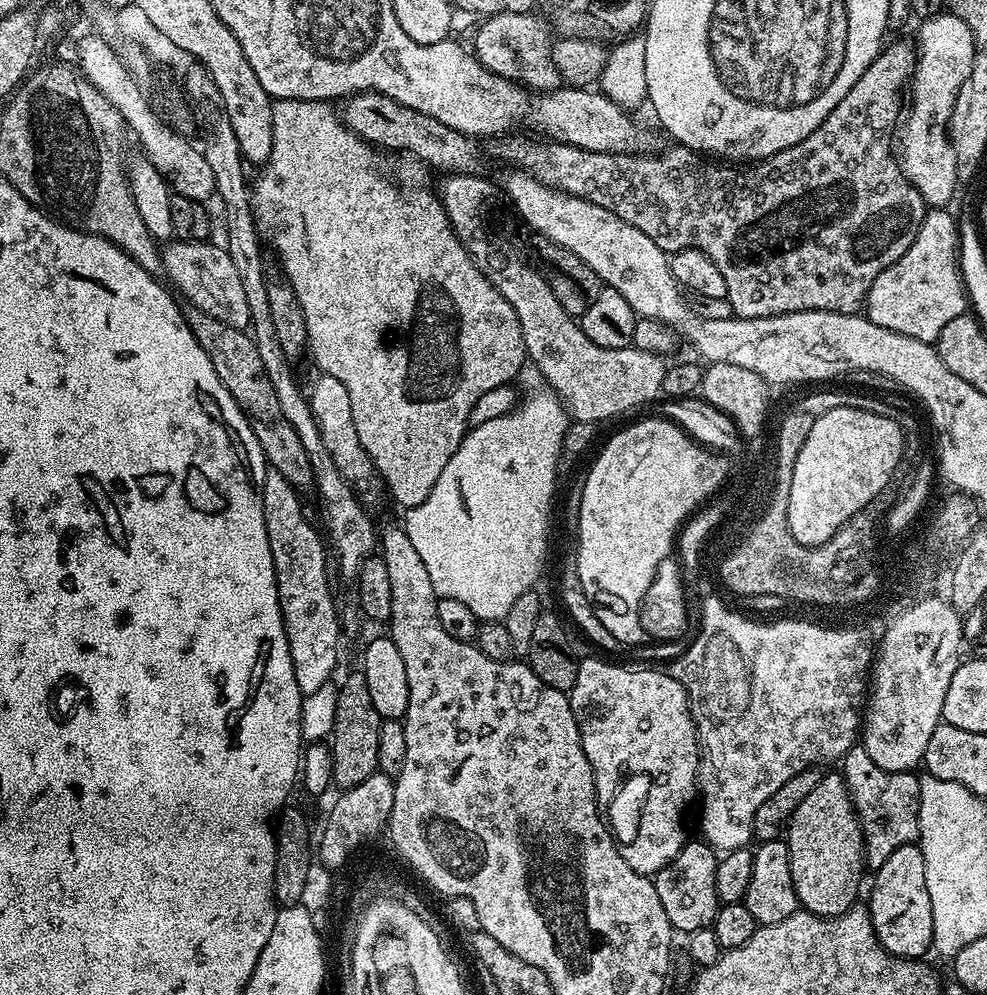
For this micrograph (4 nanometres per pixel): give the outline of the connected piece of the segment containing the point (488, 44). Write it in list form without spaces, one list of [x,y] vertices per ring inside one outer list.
[[[503,12],[479,21],[474,55],[481,66],[496,76],[515,80],[529,90],[553,90],[562,81],[552,61],[554,36],[548,33],[548,24],[532,12]]]

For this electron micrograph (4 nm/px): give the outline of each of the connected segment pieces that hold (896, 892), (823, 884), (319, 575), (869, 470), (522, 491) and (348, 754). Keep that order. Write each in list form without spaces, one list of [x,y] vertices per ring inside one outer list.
[[[903,844],[898,846],[898,850],[894,850],[894,854],[890,854],[890,858],[886,858],[886,862],[882,862],[882,866],[875,869],[874,876],[876,881],[872,884],[872,897],[866,901],[868,917],[872,920],[874,926],[874,934],[878,938],[878,942],[883,946],[891,956],[901,956],[903,960],[914,960],[924,958],[927,952],[932,948],[932,931],[934,930],[934,914],[932,913],[932,903],[930,902],[930,890],[926,890],[926,862],[922,858],[922,850],[916,844]]]
[[[824,774],[818,786],[799,803],[789,818],[786,827],[786,839],[790,850],[790,874],[794,882],[796,899],[799,907],[815,916],[840,916],[850,911],[857,903],[856,895],[860,892],[860,883],[866,873],[864,858],[864,831],[860,825],[860,816],[848,792],[843,775]]]
[[[264,469],[262,502],[266,518],[266,534],[270,554],[274,558],[274,578],[278,590],[280,613],[284,619],[286,642],[290,646],[290,662],[294,666],[294,682],[304,696],[314,694],[332,679],[336,668],[336,647],[342,637],[342,616],[332,601],[328,585],[330,556],[321,533],[308,521],[300,505],[301,493],[278,470]]]
[[[839,408],[838,410],[830,410],[830,414],[817,416],[814,426],[810,426],[810,434],[806,434],[806,442],[802,442],[802,450],[798,450],[798,462],[794,462],[794,478],[790,482],[788,529],[790,534],[794,534],[797,542],[802,546],[817,548],[819,544],[826,543],[851,516],[856,516],[859,511],[862,511],[883,490],[883,487],[890,482],[892,474],[900,468],[898,467],[900,459],[904,456],[904,439],[906,439],[904,429],[899,424],[895,424],[890,418],[882,418],[882,414],[870,414],[866,410],[858,410],[857,408]]]
[[[525,367],[518,384],[522,395],[516,407],[502,418],[469,427],[464,441],[446,462],[446,470],[438,474],[426,502],[407,509],[408,517],[402,520],[403,530],[422,557],[437,597],[462,602],[480,622],[503,620],[515,599],[535,585],[532,583],[548,552],[548,511],[556,492],[556,463],[561,463],[562,438],[570,423],[567,408],[538,369]]]
[[[363,671],[352,672],[344,681],[339,681],[337,710],[334,714],[334,726],[330,737],[332,749],[332,783],[343,790],[358,786],[370,774],[377,772],[378,730],[380,715],[374,710],[374,701],[370,698],[370,689],[366,686]]]

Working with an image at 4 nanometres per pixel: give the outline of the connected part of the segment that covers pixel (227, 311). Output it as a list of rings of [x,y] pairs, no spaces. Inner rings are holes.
[[[173,239],[162,248],[162,272],[168,275],[167,283],[177,293],[181,292],[191,307],[218,318],[218,322],[226,322],[235,328],[247,329],[251,318],[246,304],[242,281],[230,260],[230,254],[224,246],[202,240]]]

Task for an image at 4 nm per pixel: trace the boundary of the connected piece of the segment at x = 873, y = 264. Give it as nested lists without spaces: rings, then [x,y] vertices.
[[[896,40],[893,44],[892,41],[885,43],[884,47],[880,49],[878,58],[874,58],[874,62],[870,62],[870,66],[866,66],[866,74],[862,74],[862,78],[858,78],[858,82],[854,82],[850,94],[846,94],[846,98],[842,98],[842,102],[838,102],[838,106],[834,106],[834,110],[830,110],[830,114],[822,122],[822,126],[818,126],[818,130],[814,130],[814,134],[810,134],[802,142],[769,156],[766,160],[753,163],[751,166],[729,166],[724,162],[713,162],[701,153],[692,152],[683,146],[671,146],[672,148],[668,149],[665,147],[659,154],[623,156],[614,152],[591,152],[573,144],[557,144],[555,142],[531,144],[530,141],[516,136],[520,134],[512,134],[501,139],[499,141],[501,144],[497,146],[496,152],[502,159],[512,163],[509,165],[530,173],[538,182],[551,188],[557,188],[559,192],[565,192],[578,198],[586,198],[586,202],[594,202],[594,206],[602,206],[604,209],[610,210],[610,214],[618,214],[618,218],[622,218],[622,222],[630,222],[630,226],[638,226],[638,230],[642,230],[642,234],[646,234],[646,238],[652,239],[663,252],[671,254],[687,248],[702,250],[702,254],[706,254],[714,262],[714,266],[718,266],[722,278],[726,278],[728,301],[735,315],[742,318],[762,318],[763,316],[781,316],[783,312],[805,312],[806,310],[856,314],[865,307],[870,286],[874,286],[874,278],[878,278],[878,274],[882,274],[882,270],[894,266],[894,262],[898,262],[898,258],[902,258],[902,254],[906,254],[906,250],[910,250],[910,242],[914,242],[914,238],[924,221],[926,205],[922,194],[904,177],[904,171],[900,169],[900,161],[894,155],[894,133],[902,120],[902,105],[906,100],[906,89],[909,87],[916,69],[916,53],[917,49],[913,45],[911,48],[904,40]]]

